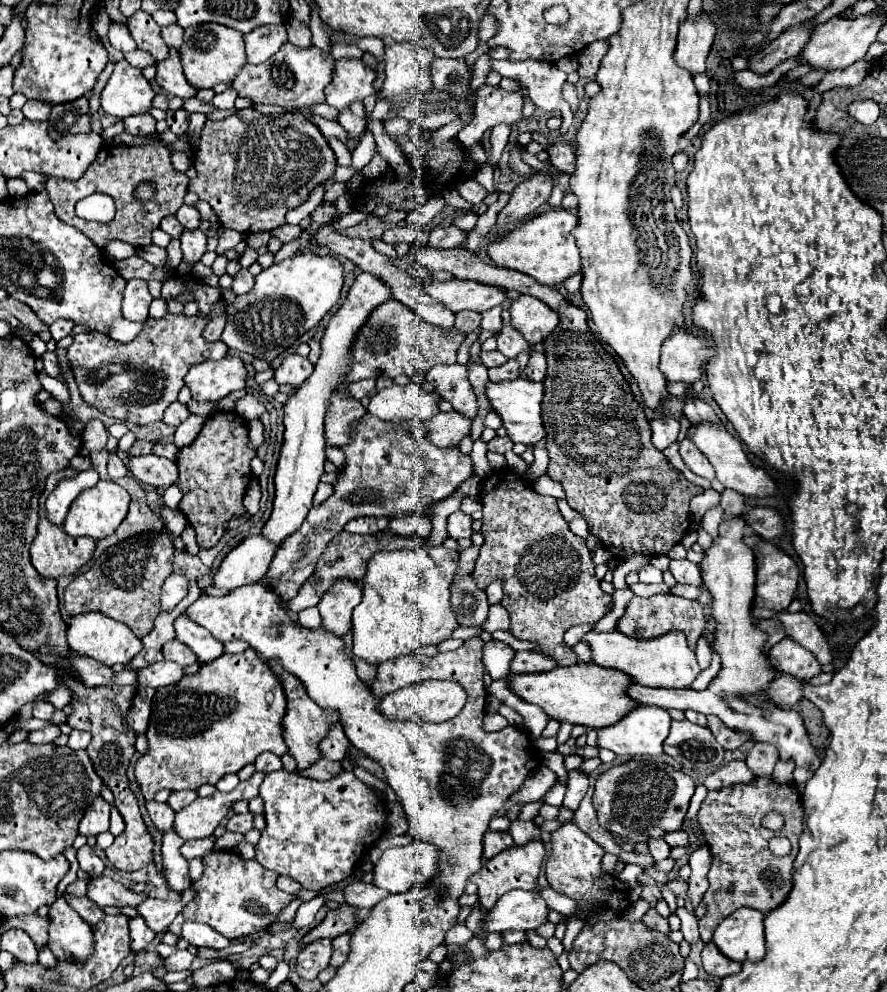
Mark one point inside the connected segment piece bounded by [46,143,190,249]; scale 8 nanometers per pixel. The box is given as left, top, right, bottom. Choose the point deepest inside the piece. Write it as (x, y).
(118, 169)

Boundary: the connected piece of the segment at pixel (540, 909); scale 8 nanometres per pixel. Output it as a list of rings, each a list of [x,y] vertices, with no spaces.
[[[510,891],[498,899],[498,905],[484,919],[488,933],[504,933],[510,929],[536,929],[548,921],[549,908],[538,891]]]

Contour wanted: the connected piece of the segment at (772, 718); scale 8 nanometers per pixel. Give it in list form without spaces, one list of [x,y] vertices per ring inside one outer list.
[[[736,515],[732,519],[724,519],[720,523],[718,529],[718,537],[712,541],[712,547],[704,551],[704,557],[700,561],[700,573],[702,573],[702,587],[710,593],[712,601],[712,615],[716,621],[716,629],[714,629],[714,641],[712,641],[712,649],[714,653],[720,657],[720,671],[718,675],[710,681],[710,685],[704,691],[694,691],[694,689],[652,689],[652,687],[644,687],[644,685],[634,685],[630,687],[630,697],[640,701],[642,705],[656,705],[656,707],[664,707],[664,709],[692,709],[698,713],[708,713],[708,715],[716,715],[720,717],[720,721],[734,729],[734,731],[742,731],[742,733],[750,733],[750,741],[754,743],[768,743],[768,745],[776,745],[778,749],[778,759],[792,759],[796,763],[794,767],[794,781],[808,781],[814,771],[820,767],[818,761],[818,753],[814,751],[804,719],[798,711],[794,709],[782,709],[780,705],[776,705],[774,701],[764,701],[760,705],[752,705],[746,697],[750,695],[760,695],[764,693],[770,683],[780,675],[780,671],[776,669],[776,665],[772,665],[768,653],[764,653],[764,645],[768,641],[768,635],[756,625],[754,619],[754,585],[756,585],[756,561],[754,561],[754,551],[744,543],[744,531],[746,531],[746,519],[742,515]]]

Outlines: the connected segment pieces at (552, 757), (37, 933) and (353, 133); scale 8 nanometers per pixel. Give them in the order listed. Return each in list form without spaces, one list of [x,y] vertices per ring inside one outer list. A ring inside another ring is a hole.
[[[545,752],[543,753],[543,762],[558,775],[558,780],[561,783],[567,785],[568,771],[564,766],[563,755],[558,752]]]
[[[20,916],[2,921],[2,933],[18,927],[22,931],[26,931],[34,941],[38,949],[44,949],[48,945],[48,927],[50,927],[50,917]]]
[[[352,105],[350,109],[346,109],[346,113],[340,113],[338,123],[346,129],[348,133],[348,141],[356,141],[360,137],[360,133],[364,133],[366,129],[366,115],[364,115],[364,105]]]

